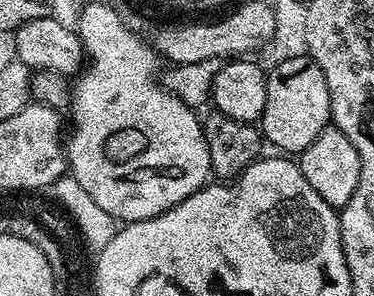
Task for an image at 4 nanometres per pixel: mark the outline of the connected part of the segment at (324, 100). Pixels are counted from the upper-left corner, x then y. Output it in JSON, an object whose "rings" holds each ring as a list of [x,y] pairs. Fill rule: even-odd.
{"rings":[[[304,53],[297,54],[294,58],[285,58],[272,71],[267,74],[267,104],[263,108],[259,119],[259,129],[264,141],[274,146],[274,151],[284,152],[289,156],[299,156],[323,132],[323,128],[330,125],[329,93],[327,92],[327,80],[323,80],[323,72],[315,60]]]}

